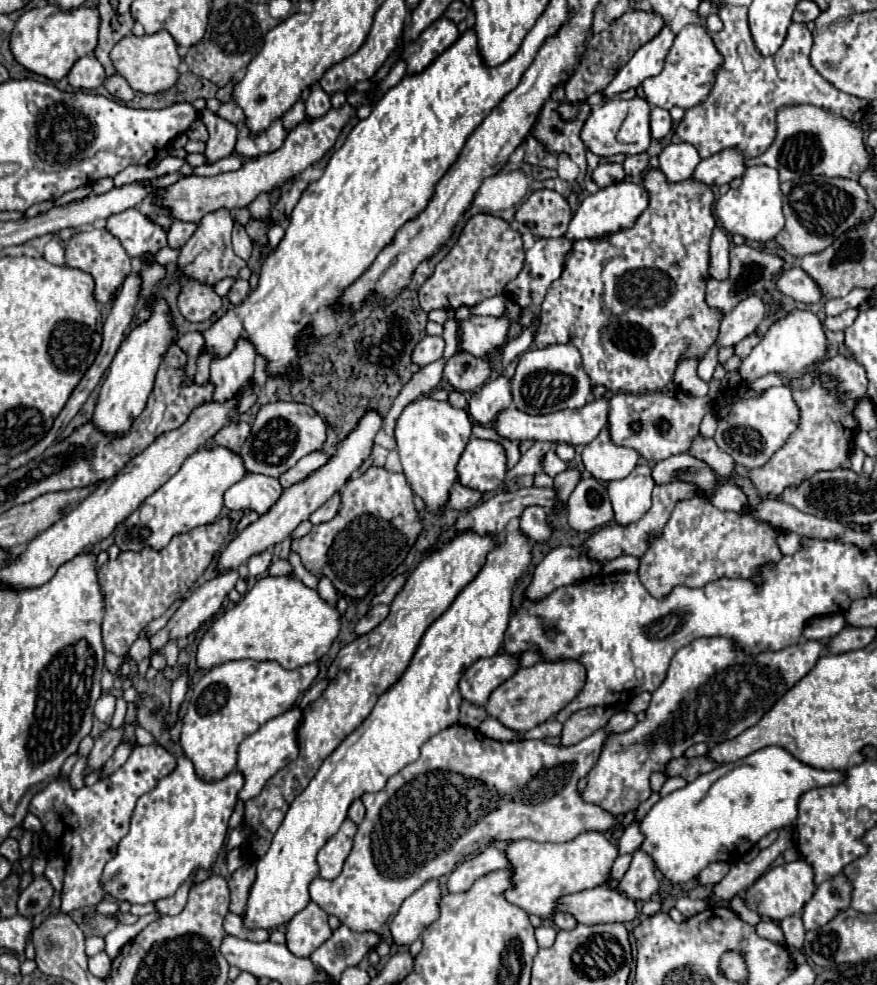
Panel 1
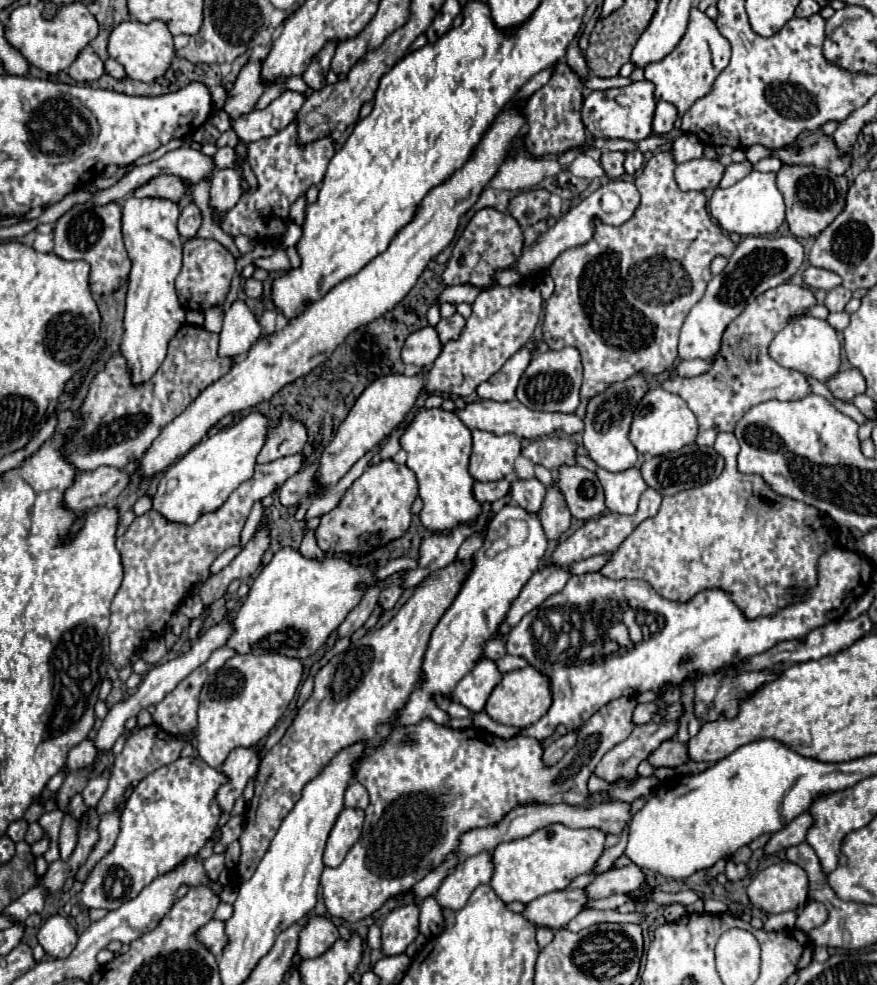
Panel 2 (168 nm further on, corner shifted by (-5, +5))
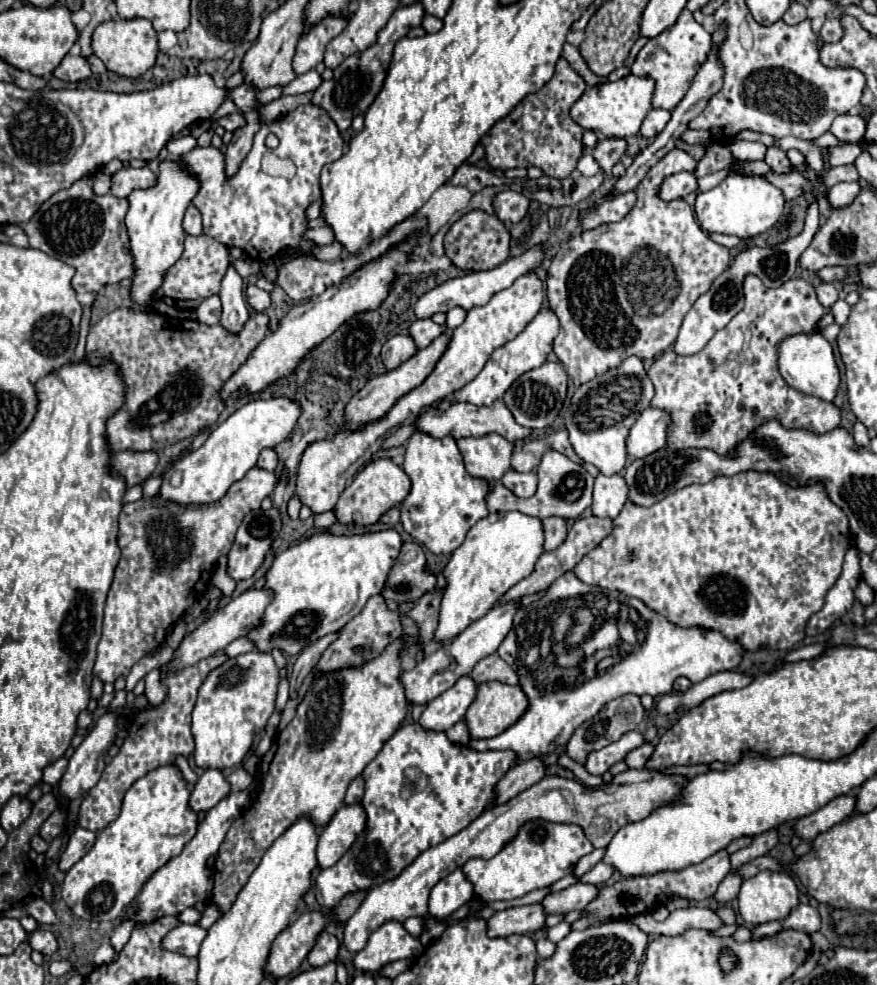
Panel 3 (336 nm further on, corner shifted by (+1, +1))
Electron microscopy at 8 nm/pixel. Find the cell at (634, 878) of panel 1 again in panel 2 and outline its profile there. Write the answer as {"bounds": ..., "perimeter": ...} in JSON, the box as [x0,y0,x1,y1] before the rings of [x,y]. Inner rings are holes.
{"bounds":[583,864,645,900],"perimeter":[[[629,864],[625,868],[611,868],[599,876],[595,876],[595,880],[583,888],[585,896],[589,900],[599,900],[599,898],[607,898],[613,894],[625,894],[631,890],[637,890],[645,884],[645,874],[641,868],[637,868],[635,864]]]}

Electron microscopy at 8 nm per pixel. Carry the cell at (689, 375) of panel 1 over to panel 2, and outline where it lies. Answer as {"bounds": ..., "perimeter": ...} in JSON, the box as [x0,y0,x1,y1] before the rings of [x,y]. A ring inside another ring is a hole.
{"bounds":[679,236,805,360],"perimeter":[[[745,236],[733,256],[727,260],[727,266],[721,274],[713,276],[707,284],[705,296],[691,308],[679,336],[679,358],[703,358],[713,360],[721,344],[721,334],[731,320],[735,320],[747,304],[751,304],[761,292],[789,282],[795,272],[801,268],[805,258],[803,246],[795,236],[767,238],[767,236]]]}

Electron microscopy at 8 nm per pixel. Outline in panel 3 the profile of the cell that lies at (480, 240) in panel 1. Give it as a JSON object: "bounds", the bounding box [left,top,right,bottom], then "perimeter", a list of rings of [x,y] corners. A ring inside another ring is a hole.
{"bounds":[445,210,509,270],"perimeter":[[[471,210],[459,218],[445,236],[445,254],[461,270],[491,270],[509,258],[509,230],[505,224],[483,210]]]}

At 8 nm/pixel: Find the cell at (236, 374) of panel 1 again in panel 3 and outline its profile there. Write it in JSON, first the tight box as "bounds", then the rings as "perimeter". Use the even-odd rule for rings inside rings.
{"bounds":[219,266,249,334],"perimeter":[[[229,266],[221,282],[219,298],[223,302],[221,326],[227,328],[227,332],[231,334],[239,334],[243,330],[243,324],[249,320],[249,310],[243,294],[243,278],[235,272],[233,266]]]}

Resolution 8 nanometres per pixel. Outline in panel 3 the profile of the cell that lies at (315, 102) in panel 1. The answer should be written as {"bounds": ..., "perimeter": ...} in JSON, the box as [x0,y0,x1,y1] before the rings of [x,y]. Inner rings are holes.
{"bounds":[293,18,347,74],"perimeter":[[[325,18],[317,26],[309,30],[309,34],[301,34],[297,42],[297,54],[293,58],[295,74],[305,74],[313,70],[319,62],[323,62],[323,52],[327,44],[339,36],[339,32],[347,26],[345,18]]]}

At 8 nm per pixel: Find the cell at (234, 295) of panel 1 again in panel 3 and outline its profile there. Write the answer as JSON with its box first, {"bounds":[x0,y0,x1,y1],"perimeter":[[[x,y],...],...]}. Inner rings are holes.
{"bounds":[245,284,271,312],"perimeter":[[[255,284],[253,286],[247,286],[245,290],[245,296],[247,296],[247,304],[257,310],[257,312],[263,312],[269,308],[271,300],[269,300],[269,294],[265,290],[259,290]]]}

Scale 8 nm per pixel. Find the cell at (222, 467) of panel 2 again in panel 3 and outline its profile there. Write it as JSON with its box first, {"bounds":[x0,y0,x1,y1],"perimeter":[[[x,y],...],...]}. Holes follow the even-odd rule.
{"bounds":[161,398,301,504],"perimeter":[[[271,398],[271,400],[249,400],[245,406],[241,406],[235,414],[231,414],[225,422],[221,422],[207,438],[207,442],[179,458],[171,470],[181,470],[183,478],[177,488],[167,484],[167,476],[161,484],[161,496],[165,500],[171,500],[175,504],[211,504],[215,500],[221,500],[231,484],[239,482],[257,462],[257,456],[263,448],[275,448],[279,442],[287,438],[287,434],[293,430],[297,418],[301,414],[301,408],[297,402],[289,398]]]}

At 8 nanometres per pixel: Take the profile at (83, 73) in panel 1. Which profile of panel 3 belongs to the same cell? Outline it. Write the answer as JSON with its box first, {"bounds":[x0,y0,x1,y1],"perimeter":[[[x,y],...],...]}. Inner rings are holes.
{"bounds":[53,56,91,82],"perimeter":[[[65,56],[63,62],[53,72],[63,82],[81,82],[91,76],[91,66],[87,64],[87,58],[83,56]]]}

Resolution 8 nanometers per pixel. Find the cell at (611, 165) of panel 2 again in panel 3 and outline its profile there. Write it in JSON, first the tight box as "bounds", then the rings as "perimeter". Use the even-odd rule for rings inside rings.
{"bounds":[593,138,627,176],"perimeter":[[[605,138],[599,140],[595,150],[593,150],[593,158],[597,160],[597,164],[601,166],[601,170],[611,176],[611,168],[621,160],[621,156],[627,150],[627,142],[619,140],[619,138]]]}

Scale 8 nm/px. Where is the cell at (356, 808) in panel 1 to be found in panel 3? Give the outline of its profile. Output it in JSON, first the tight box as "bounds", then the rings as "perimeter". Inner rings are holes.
{"bounds":[345,778,363,804],"perimeter":[[[355,778],[347,790],[345,804],[359,804],[363,800],[363,778]]]}

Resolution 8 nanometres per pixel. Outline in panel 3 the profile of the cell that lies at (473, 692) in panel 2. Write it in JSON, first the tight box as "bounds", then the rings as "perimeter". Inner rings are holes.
{"bounds":[419,676,477,732],"perimeter":[[[461,676],[447,692],[437,696],[419,718],[419,724],[427,730],[445,732],[455,722],[465,718],[467,708],[477,696],[477,684],[471,676]]]}

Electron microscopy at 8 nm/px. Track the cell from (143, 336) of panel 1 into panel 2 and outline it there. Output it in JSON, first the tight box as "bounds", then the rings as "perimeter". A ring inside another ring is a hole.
{"bounds":[121,196,185,382],"perimeter":[[[129,196],[123,202],[123,242],[133,268],[129,274],[121,352],[129,364],[133,382],[145,382],[157,372],[173,332],[185,322],[185,310],[181,308],[173,286],[181,270],[183,248],[183,238],[177,232],[177,218],[179,204],[165,198]]]}

